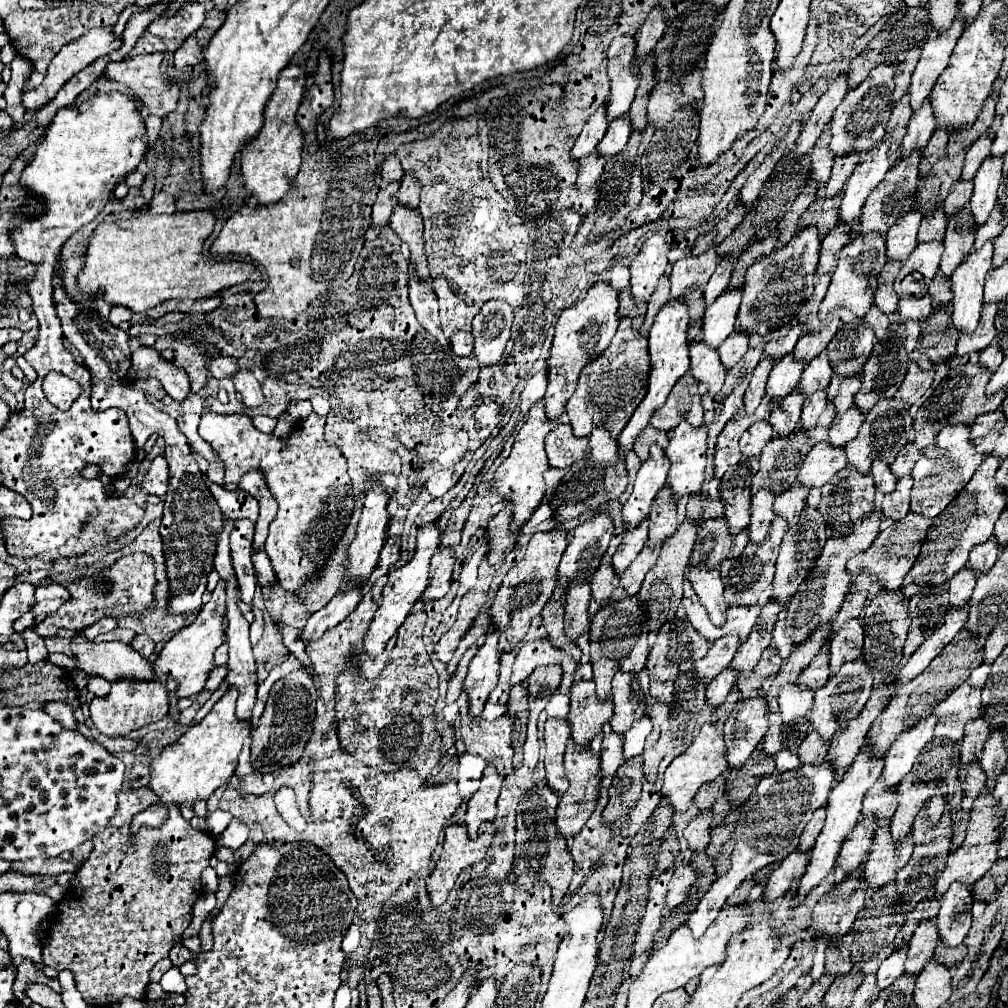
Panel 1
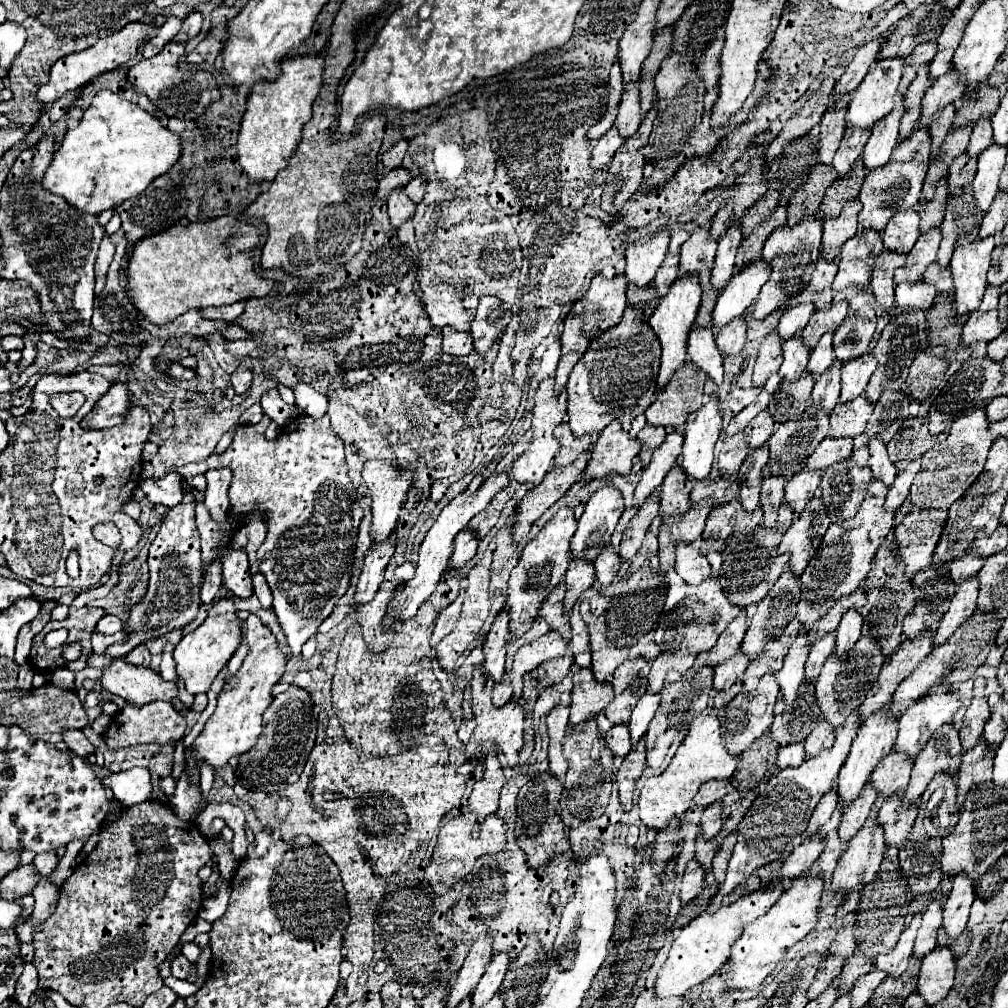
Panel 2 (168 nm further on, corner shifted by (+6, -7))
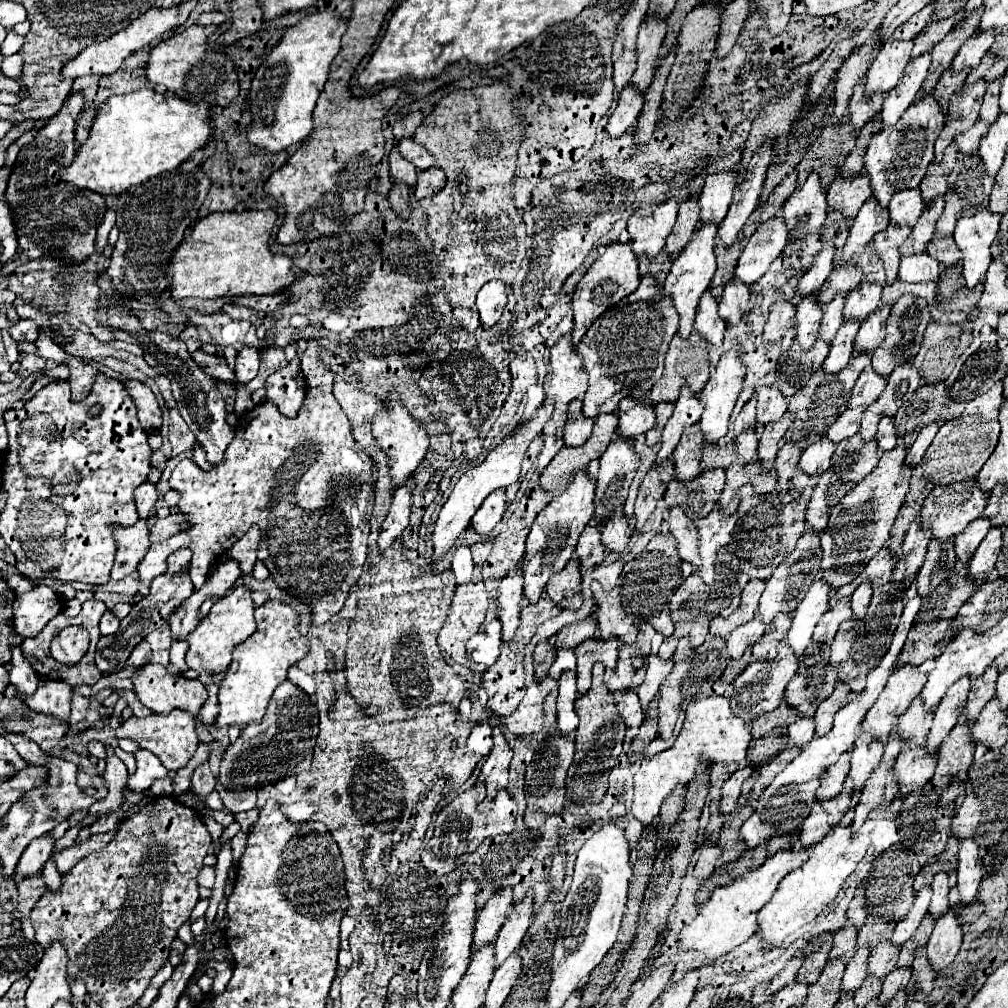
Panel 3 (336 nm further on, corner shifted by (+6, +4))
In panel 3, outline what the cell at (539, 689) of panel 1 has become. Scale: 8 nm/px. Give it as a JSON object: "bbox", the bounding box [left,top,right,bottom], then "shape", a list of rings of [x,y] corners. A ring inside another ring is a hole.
{"bbox":[555,617,597,651],"shape":[[[589,617],[589,619],[585,619],[585,621],[579,621],[579,623],[575,623],[575,625],[565,627],[563,631],[559,631],[559,633],[555,635],[555,649],[561,651],[561,649],[569,649],[569,647],[573,649],[573,647],[581,645],[585,639],[593,637],[595,627],[597,627],[597,621],[595,621],[593,617]]]}

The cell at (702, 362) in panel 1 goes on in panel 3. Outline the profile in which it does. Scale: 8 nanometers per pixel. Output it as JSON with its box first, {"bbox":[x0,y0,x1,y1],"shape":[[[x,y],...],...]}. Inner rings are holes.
{"bbox":[693,291,725,347],"shape":[[[705,291],[701,301],[699,301],[693,331],[699,333],[713,347],[721,347],[723,345],[725,325],[723,325],[723,319],[719,319],[719,313],[717,313],[717,301],[709,291]]]}

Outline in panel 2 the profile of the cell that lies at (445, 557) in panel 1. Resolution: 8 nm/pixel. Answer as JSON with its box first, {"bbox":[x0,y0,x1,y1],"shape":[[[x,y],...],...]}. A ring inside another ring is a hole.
{"bbox":[449,528,481,570],"shape":[[[471,528],[461,530],[461,534],[457,534],[457,538],[455,538],[455,550],[449,560],[449,568],[459,570],[461,566],[465,566],[465,562],[469,562],[477,554],[479,542],[481,540],[477,538],[477,534]]]}

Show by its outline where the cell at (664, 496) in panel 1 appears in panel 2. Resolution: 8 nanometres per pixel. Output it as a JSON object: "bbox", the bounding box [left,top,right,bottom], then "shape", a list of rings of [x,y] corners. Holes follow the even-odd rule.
{"bbox":[661,464,691,518],"shape":[[[675,464],[661,486],[661,518],[679,516],[691,506],[687,482],[687,474],[683,474],[683,470],[679,470],[679,466]]]}

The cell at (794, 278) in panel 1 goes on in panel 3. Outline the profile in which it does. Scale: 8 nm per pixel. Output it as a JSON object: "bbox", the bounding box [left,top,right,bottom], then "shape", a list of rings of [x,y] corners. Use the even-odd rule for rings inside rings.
{"bbox":[783,173,827,241],"shape":[[[811,173],[801,189],[797,189],[783,205],[783,223],[787,225],[789,239],[797,241],[809,233],[821,231],[827,215],[825,189],[819,185],[819,175]]]}

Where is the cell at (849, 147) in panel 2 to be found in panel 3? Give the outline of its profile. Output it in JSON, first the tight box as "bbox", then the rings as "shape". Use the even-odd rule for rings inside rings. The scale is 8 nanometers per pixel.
{"bbox":[847,81,883,131],"shape":[[[863,81],[855,87],[849,107],[847,107],[847,115],[855,131],[861,131],[871,119],[877,117],[881,103],[883,103],[883,95],[873,95],[871,99],[863,99]]]}

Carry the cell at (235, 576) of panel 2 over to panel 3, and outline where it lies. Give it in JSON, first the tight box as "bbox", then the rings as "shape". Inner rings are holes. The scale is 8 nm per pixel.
{"bbox":[203,559,241,597],"shape":[[[227,559],[225,565],[217,565],[211,575],[209,575],[209,581],[205,581],[203,585],[203,593],[207,597],[223,597],[233,585],[235,581],[241,577],[241,569],[239,569],[239,563],[235,559]]]}

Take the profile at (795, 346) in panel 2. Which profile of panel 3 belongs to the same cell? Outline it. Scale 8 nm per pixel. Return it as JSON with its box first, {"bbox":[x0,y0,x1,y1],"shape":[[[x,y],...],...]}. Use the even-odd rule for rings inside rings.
{"bbox":[795,295,823,351],"shape":[[[815,295],[813,297],[803,297],[797,303],[797,325],[795,325],[795,341],[801,345],[803,351],[811,349],[811,345],[817,339],[817,331],[819,331],[819,323],[821,323],[823,311],[819,307],[819,303],[815,303]]]}

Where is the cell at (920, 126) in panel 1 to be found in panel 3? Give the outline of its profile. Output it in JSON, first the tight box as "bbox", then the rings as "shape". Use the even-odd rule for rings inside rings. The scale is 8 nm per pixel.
{"bbox":[949,31,995,73],"shape":[[[985,31],[983,35],[973,35],[971,39],[967,39],[963,43],[963,47],[959,49],[959,53],[955,55],[955,59],[953,59],[949,69],[959,73],[959,71],[973,69],[975,65],[979,65],[981,57],[989,51],[993,39],[995,39],[995,31]]]}

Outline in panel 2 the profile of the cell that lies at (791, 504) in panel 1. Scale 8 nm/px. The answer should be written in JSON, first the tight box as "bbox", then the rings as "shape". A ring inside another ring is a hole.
{"bbox":[785,470,821,514],"shape":[[[805,470],[795,474],[785,488],[785,502],[795,510],[795,514],[801,514],[807,502],[813,498],[815,490],[819,488],[821,472],[819,470]]]}

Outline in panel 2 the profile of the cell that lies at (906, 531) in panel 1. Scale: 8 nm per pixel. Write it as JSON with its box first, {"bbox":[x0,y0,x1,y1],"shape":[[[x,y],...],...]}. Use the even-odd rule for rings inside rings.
{"bbox":[889,510,949,578],"shape":[[[917,510],[907,514],[905,520],[895,528],[895,534],[889,536],[897,542],[897,558],[907,564],[907,578],[913,578],[919,570],[933,564],[935,546],[947,518],[949,512],[945,510]]]}

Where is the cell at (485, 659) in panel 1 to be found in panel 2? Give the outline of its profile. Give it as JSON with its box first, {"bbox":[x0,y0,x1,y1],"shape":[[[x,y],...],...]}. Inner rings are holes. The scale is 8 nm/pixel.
{"bbox":[483,610,509,680],"shape":[[[501,610],[489,630],[489,634],[485,636],[485,646],[483,646],[483,654],[485,654],[485,676],[491,676],[493,680],[499,680],[503,676],[503,668],[505,668],[505,646],[507,646],[507,634],[509,634],[509,620],[507,620],[507,612]]]}

